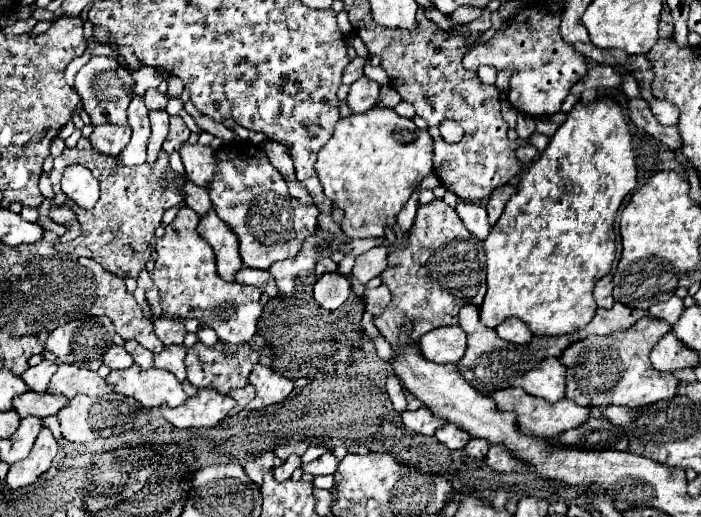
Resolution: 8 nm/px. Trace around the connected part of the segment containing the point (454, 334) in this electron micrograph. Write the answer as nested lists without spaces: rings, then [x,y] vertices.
[[[460,326],[436,328],[418,340],[418,348],[430,362],[456,364],[466,350],[466,332]]]

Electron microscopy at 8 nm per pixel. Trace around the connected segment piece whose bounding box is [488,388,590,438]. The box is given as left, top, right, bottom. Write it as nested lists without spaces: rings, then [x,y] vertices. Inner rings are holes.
[[[504,388],[504,390],[496,390],[492,394],[488,394],[494,402],[496,402],[496,408],[500,412],[514,412],[516,414],[516,426],[522,434],[530,434],[530,436],[554,436],[554,434],[560,434],[564,430],[570,430],[574,426],[580,426],[586,422],[590,410],[588,408],[582,408],[578,406],[576,402],[564,398],[564,400],[558,400],[556,404],[550,404],[546,402],[544,398],[536,398],[536,396],[530,396],[526,394],[522,388]]]

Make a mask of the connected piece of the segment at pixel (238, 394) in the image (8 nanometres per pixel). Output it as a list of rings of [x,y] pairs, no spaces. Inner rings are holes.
[[[248,384],[248,386],[244,386],[244,388],[240,388],[240,390],[234,390],[234,392],[230,392],[230,396],[238,402],[238,408],[244,408],[252,398],[254,398],[254,388]]]

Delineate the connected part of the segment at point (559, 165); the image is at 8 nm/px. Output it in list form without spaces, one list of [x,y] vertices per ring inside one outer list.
[[[602,96],[588,104],[576,102],[566,122],[550,138],[548,148],[520,174],[518,192],[508,200],[504,214],[484,240],[488,258],[488,292],[480,308],[484,326],[494,328],[506,318],[518,316],[528,324],[532,334],[560,336],[584,328],[598,308],[592,290],[596,282],[612,270],[616,252],[614,218],[624,196],[636,188],[636,174],[632,136],[622,106],[610,96]]]

